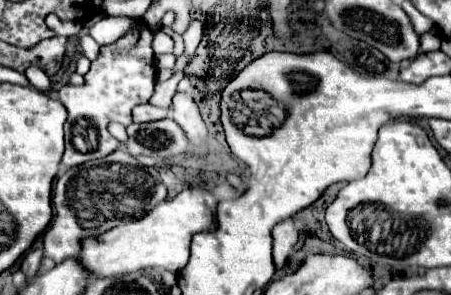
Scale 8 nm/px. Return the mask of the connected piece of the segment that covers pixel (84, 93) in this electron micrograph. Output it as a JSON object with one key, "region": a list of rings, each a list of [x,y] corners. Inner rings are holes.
{"region":[[[136,21],[134,25],[114,43],[102,45],[98,57],[92,61],[90,71],[84,75],[82,85],[62,85],[58,91],[48,91],[48,97],[58,97],[62,105],[68,109],[68,121],[64,125],[66,131],[66,151],[62,157],[62,167],[74,167],[92,159],[102,159],[118,149],[118,141],[108,133],[108,125],[112,121],[118,121],[122,125],[132,123],[132,109],[140,103],[148,103],[154,85],[156,85],[156,55],[152,49],[154,33],[144,25],[144,21]],[[78,119],[88,119],[94,129],[98,131],[98,147],[90,153],[80,153],[72,145],[72,127]]]}

